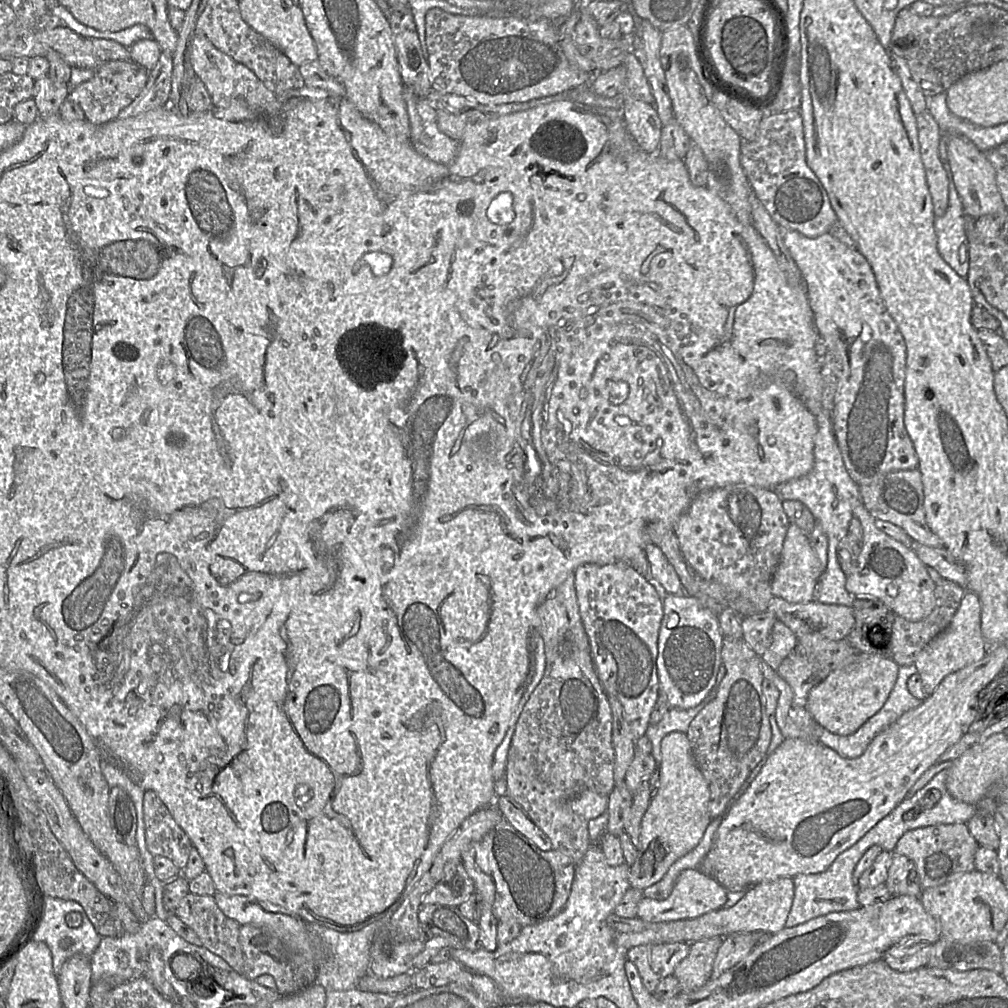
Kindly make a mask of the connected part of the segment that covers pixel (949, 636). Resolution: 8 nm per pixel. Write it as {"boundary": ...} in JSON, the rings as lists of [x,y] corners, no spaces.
{"boundary":[[[967,591],[949,626],[923,648],[914,663],[926,695],[930,696],[946,676],[981,660],[987,652],[981,631],[981,601],[977,594]]]}

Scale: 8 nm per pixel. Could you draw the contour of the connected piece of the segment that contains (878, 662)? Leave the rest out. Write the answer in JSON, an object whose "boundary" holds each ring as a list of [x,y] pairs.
{"boundary":[[[858,652],[852,662],[833,671],[810,690],[805,707],[814,720],[830,732],[850,735],[883,707],[898,671],[899,666],[891,657]]]}

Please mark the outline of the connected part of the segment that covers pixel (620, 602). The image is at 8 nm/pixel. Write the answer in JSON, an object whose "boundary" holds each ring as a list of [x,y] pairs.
{"boundary":[[[625,561],[606,565],[587,563],[579,566],[573,575],[579,613],[589,639],[597,677],[606,695],[614,696],[620,701],[624,719],[636,746],[637,739],[646,735],[660,692],[657,656],[658,635],[663,618],[662,598],[657,592],[657,585],[640,575]]]}

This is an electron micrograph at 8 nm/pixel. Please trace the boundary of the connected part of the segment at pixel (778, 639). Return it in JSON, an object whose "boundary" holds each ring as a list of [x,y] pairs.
{"boundary":[[[776,621],[772,628],[771,644],[761,656],[763,662],[778,671],[782,661],[795,650],[798,637],[781,621]]]}

